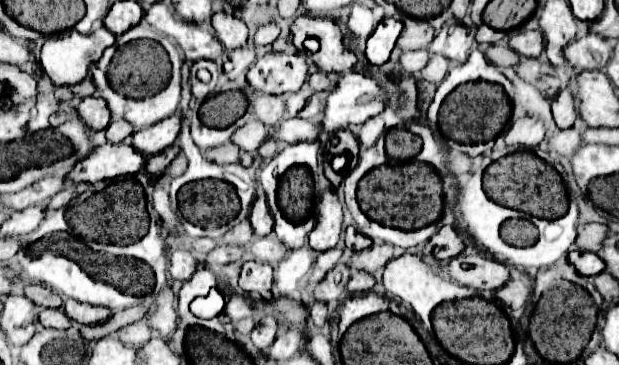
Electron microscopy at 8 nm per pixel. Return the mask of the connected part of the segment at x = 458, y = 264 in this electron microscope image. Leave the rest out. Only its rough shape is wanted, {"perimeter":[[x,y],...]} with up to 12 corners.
{"perimeter":[[475,250],[445,266],[457,284],[479,292],[509,280],[501,262]]}

